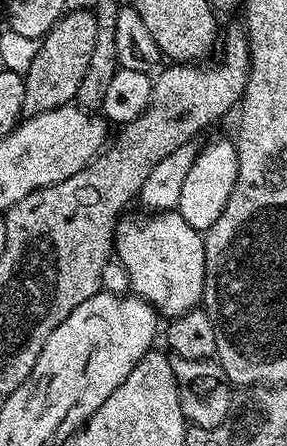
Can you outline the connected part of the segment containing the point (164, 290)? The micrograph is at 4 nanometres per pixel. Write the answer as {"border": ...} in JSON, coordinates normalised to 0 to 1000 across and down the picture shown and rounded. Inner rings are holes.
{"border":[[[617,471],[557,475],[519,487],[526,493],[415,491],[397,513],[397,565],[404,583],[425,590],[439,608],[439,628],[453,635],[449,652],[491,673],[516,675],[537,697],[564,713],[641,709],[679,697],[707,679],[704,652],[718,639],[718,540],[693,513],[655,507]]]}

